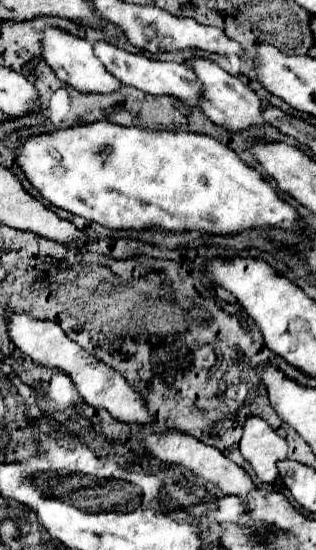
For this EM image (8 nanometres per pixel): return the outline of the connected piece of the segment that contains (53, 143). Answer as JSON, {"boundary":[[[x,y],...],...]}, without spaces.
{"boundary":[[[96,121],[90,125],[72,125],[70,129],[30,135],[18,145],[16,161],[42,199],[58,209],[110,229],[148,229],[158,225],[170,231],[196,229],[214,235],[230,235],[248,227],[298,227],[296,209],[286,205],[256,169],[248,167],[230,147],[202,133],[150,131]]]}

